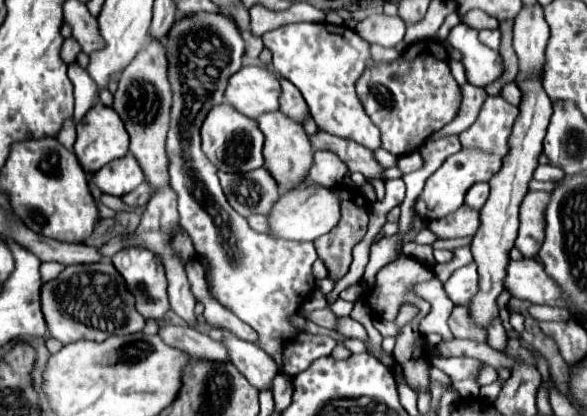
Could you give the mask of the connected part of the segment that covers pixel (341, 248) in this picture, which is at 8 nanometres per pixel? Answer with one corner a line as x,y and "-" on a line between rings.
335,187
335,193
341,201
341,219
339,223
323,237
315,239
315,249
317,249
317,255
319,259
325,263
327,267
327,277
337,281
341,279
347,271
349,271
349,265
351,265
351,249
363,239
365,231
367,231
367,199
363,199
363,195
359,191
351,191
349,187

